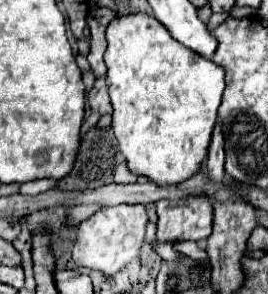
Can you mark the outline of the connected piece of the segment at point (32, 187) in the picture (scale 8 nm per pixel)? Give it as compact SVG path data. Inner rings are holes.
M36 179L36 181L24 183L20 187L20 193L22 195L38 195L38 193L44 193L44 191L56 187L56 185L58 185L58 181L54 181L54 179Z

